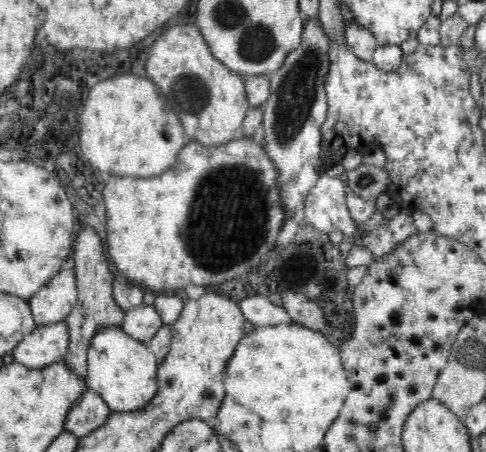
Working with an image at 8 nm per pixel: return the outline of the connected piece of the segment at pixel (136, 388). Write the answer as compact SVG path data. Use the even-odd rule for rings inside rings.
M120 325L104 328L94 336L87 352L86 382L89 390L99 394L112 412L140 412L156 396L159 363L149 343L130 339L123 333Z

